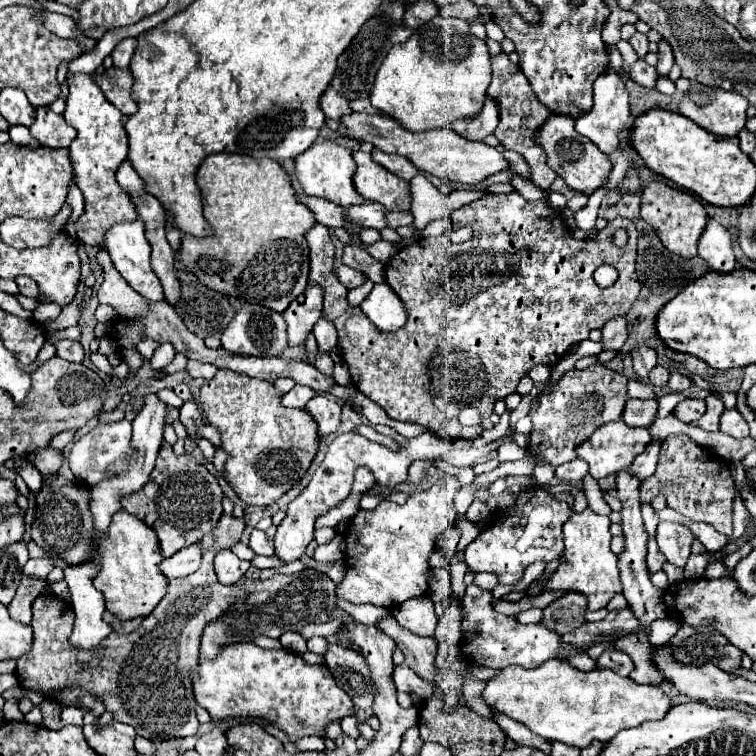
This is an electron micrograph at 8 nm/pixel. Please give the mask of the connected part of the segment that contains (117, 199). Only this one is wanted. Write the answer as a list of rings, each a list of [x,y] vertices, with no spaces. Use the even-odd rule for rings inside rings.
[[[72,75],[68,81],[68,101],[64,119],[72,125],[78,135],[70,145],[70,161],[74,169],[74,181],[84,195],[86,211],[76,223],[76,237],[84,245],[104,249],[104,233],[116,223],[134,221],[138,217],[128,193],[118,187],[116,169],[122,165],[128,153],[128,137],[122,125],[122,113],[104,97],[90,75]]]

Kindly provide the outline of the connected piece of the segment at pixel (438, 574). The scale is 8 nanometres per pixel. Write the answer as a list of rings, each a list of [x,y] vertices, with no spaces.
[[[430,569],[428,573],[428,585],[430,585],[430,599],[434,603],[446,601],[452,593],[451,574],[448,569]]]

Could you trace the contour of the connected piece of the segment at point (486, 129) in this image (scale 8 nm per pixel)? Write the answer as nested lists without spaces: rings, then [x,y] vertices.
[[[486,99],[480,115],[472,117],[472,119],[464,119],[464,121],[456,121],[454,123],[454,131],[460,133],[460,137],[470,139],[470,141],[482,141],[486,135],[492,135],[494,129],[498,125],[498,105],[494,103],[494,99]]]

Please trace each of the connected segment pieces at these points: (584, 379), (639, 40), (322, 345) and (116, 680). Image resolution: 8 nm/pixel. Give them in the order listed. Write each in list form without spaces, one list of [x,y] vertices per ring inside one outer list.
[[[592,365],[584,371],[578,369],[570,369],[550,391],[544,391],[544,395],[540,397],[540,407],[530,415],[532,417],[532,433],[530,433],[530,441],[528,441],[528,449],[532,455],[536,455],[538,459],[550,463],[552,467],[558,467],[562,463],[568,463],[572,459],[576,459],[576,447],[586,441],[600,425],[610,423],[610,421],[618,421],[622,417],[624,405],[626,405],[626,383],[628,379],[604,365]]]
[[[636,31],[636,33],[630,37],[630,45],[634,47],[634,51],[638,53],[640,59],[646,57],[646,53],[648,53],[648,37],[646,37],[644,33],[638,33],[638,31]]]
[[[320,317],[320,321],[316,323],[314,337],[316,337],[316,343],[318,343],[318,351],[324,351],[324,353],[330,353],[338,343],[334,325],[328,323],[324,317]]]
[[[222,513],[216,529],[202,537],[208,549],[196,573],[184,579],[172,579],[168,593],[158,607],[130,635],[112,633],[101,644],[99,654],[72,649],[68,635],[72,633],[70,601],[54,593],[38,595],[32,605],[34,647],[18,659],[18,683],[24,689],[44,693],[50,701],[80,707],[80,697],[90,693],[100,699],[114,721],[132,725],[144,739],[176,739],[196,735],[200,723],[196,719],[196,699],[192,693],[192,673],[198,665],[198,647],[204,625],[218,619],[242,593],[236,585],[220,585],[212,567],[214,555],[229,550],[242,536],[242,517]]]

